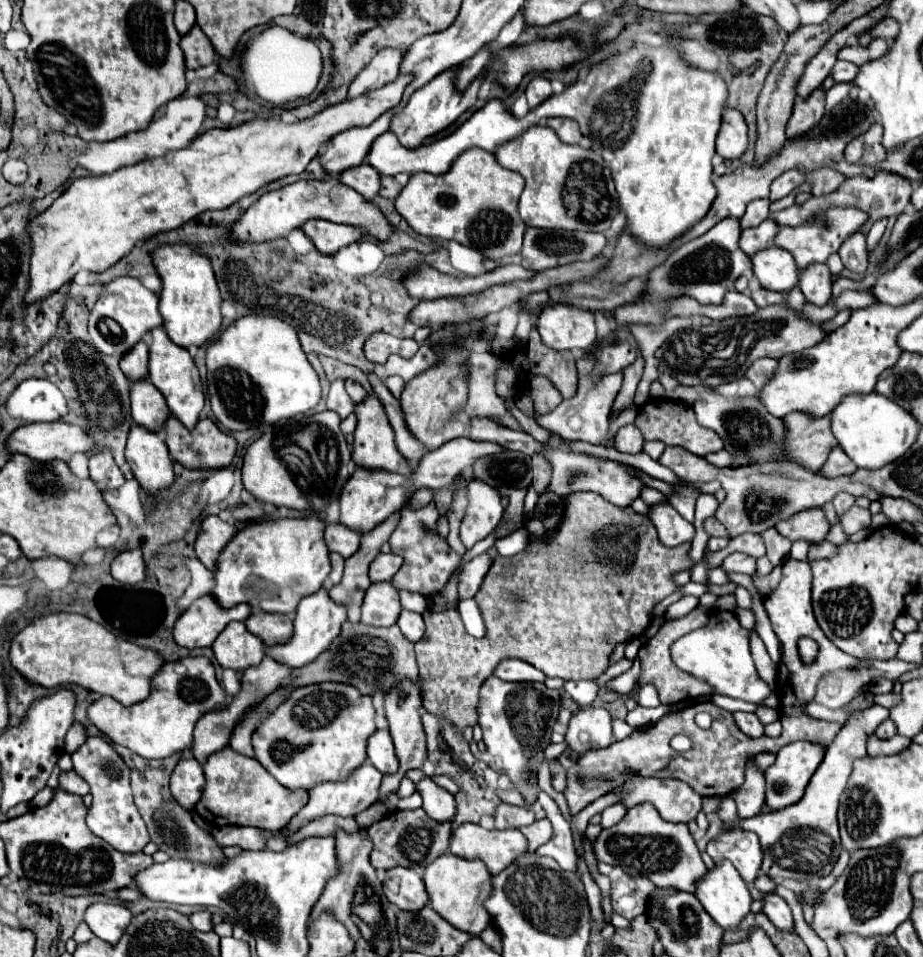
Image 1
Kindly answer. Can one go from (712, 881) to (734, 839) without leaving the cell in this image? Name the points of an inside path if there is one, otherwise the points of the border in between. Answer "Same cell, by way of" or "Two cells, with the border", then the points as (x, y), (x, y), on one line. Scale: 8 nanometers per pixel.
Two cells, with the border (716, 863), (725, 860), (731, 861), (732, 865), (734, 865), (734, 867), (738, 870), (740, 877), (742, 877), (742, 879), (747, 884), (750, 885)

